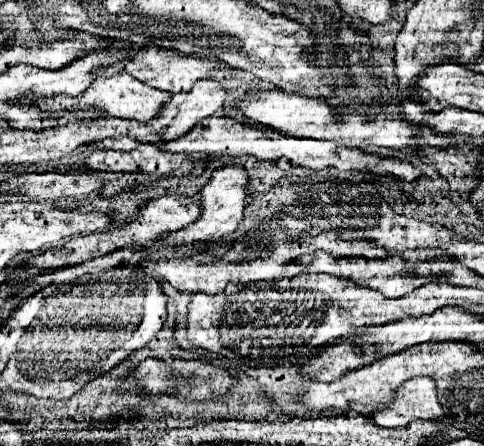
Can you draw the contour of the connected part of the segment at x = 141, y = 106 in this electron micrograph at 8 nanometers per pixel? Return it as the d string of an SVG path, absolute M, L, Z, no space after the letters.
M128 73L122 75L112 75L112 77L98 77L82 95L80 95L80 103L78 109L102 109L106 111L110 117L118 117L118 119L136 119L136 121L150 121L160 109L162 105L166 105L170 101L170 93L164 93L160 89L152 89L146 83L134 79Z

